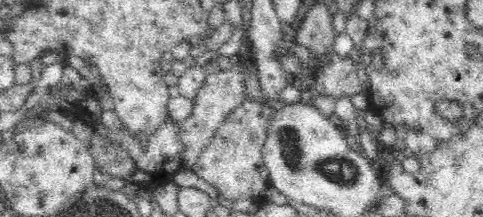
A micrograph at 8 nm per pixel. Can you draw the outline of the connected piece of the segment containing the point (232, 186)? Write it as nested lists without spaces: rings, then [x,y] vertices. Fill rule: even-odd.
[[[247,100],[234,108],[213,131],[210,143],[200,152],[192,171],[199,178],[215,186],[216,194],[231,199],[258,198],[259,192],[269,183],[269,171],[263,156],[264,142],[276,109]]]

